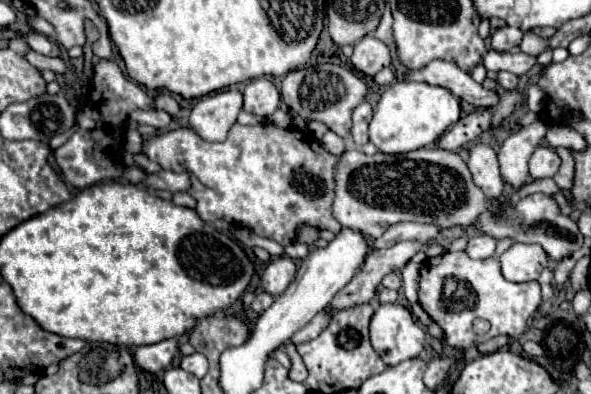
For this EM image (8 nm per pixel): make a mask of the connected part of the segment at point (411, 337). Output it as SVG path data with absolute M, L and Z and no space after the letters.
M380 304L370 320L372 346L388 366L396 366L404 360L418 358L418 354L424 348L424 336L424 330L418 324L414 324L410 310L400 304Z

